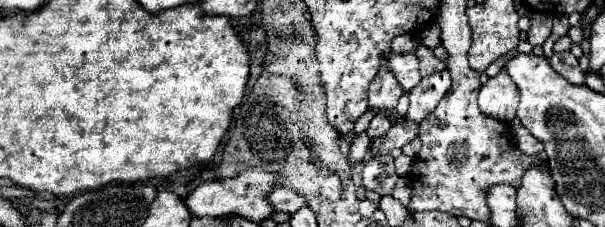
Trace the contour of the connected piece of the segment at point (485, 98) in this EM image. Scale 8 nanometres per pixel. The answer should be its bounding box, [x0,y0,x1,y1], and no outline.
[479,72,519,122]

